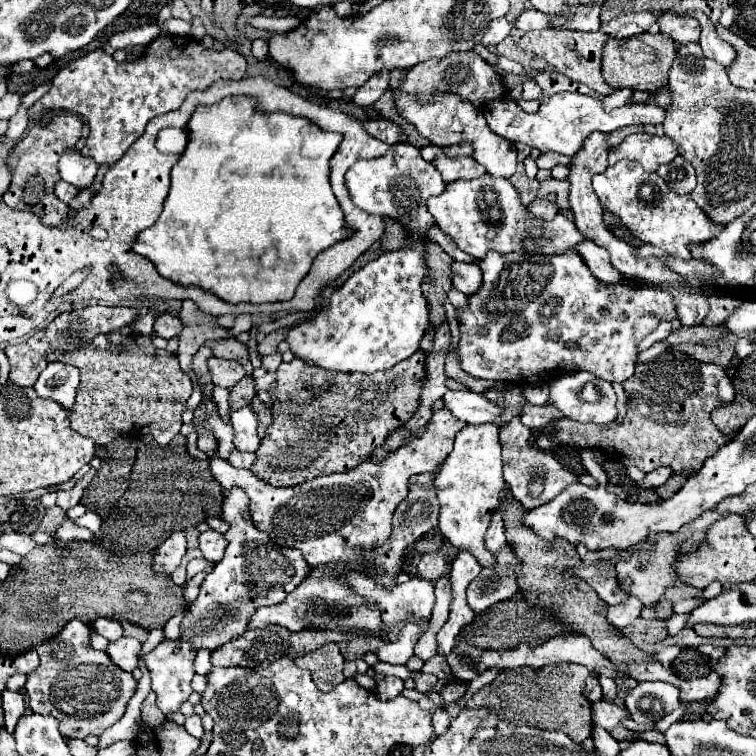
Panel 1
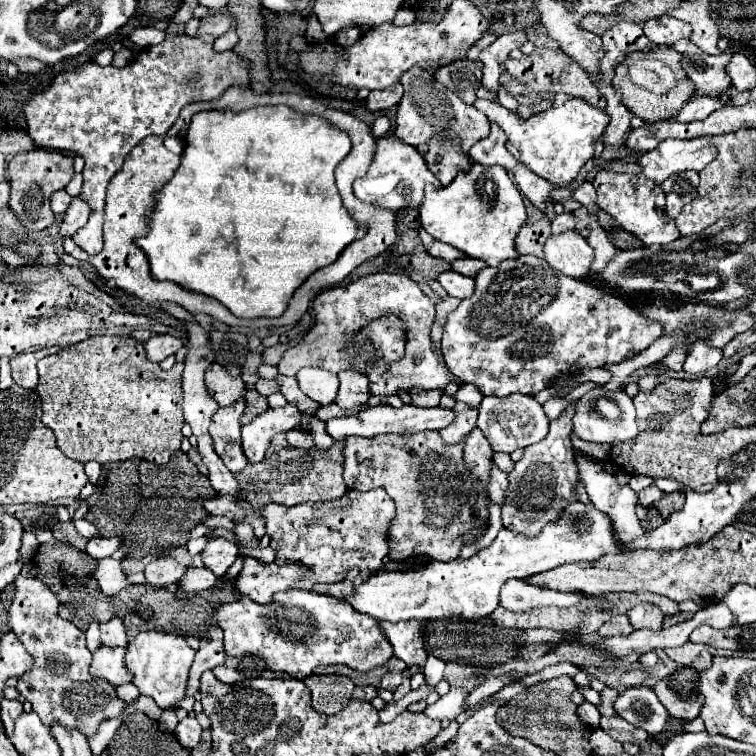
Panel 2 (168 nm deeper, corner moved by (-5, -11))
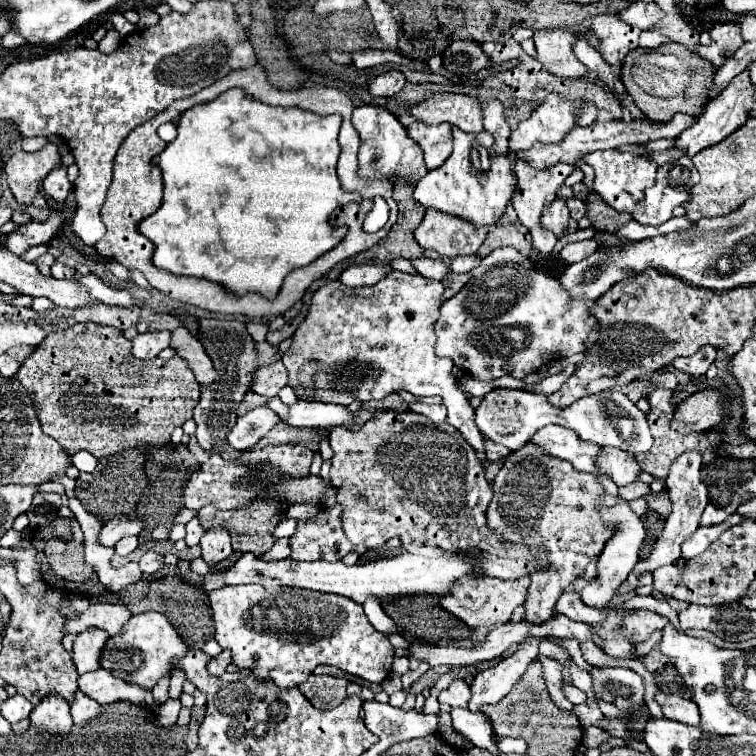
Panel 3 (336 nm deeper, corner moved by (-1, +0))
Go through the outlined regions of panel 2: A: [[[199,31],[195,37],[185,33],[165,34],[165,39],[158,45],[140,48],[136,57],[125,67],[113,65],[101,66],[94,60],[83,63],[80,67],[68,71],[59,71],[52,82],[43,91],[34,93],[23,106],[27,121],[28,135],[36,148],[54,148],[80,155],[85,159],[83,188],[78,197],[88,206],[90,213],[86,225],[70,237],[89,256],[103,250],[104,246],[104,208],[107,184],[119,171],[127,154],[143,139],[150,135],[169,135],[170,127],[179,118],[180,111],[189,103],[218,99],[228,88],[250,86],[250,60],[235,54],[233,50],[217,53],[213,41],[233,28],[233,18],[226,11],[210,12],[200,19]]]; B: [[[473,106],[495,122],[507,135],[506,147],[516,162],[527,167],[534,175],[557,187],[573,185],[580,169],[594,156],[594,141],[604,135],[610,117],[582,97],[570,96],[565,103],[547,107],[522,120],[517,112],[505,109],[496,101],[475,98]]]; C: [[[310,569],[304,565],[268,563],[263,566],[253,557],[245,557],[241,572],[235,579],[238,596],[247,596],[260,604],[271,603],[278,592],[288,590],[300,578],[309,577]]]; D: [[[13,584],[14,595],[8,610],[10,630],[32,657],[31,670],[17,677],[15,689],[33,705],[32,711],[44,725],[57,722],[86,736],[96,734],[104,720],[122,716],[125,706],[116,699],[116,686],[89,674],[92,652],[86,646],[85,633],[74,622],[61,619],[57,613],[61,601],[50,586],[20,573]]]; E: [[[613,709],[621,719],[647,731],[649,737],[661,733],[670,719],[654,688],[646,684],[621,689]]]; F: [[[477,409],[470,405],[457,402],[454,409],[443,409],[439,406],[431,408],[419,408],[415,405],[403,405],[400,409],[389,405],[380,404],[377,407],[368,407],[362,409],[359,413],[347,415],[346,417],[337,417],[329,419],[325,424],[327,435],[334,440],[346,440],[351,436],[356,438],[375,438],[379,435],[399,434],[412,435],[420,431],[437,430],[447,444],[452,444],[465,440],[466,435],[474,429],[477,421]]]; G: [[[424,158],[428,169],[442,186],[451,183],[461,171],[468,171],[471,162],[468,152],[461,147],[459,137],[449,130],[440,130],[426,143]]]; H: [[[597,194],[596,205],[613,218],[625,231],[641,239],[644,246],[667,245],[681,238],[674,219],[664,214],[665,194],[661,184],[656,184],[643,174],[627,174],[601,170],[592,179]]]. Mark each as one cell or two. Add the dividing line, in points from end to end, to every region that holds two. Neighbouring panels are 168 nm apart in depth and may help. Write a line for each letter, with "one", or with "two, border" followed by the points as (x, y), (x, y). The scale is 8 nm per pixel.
A: one
B: one
C: one
D: one
E: one
F: two, border (453, 410), (452, 421), (439, 431)
G: one
H: one

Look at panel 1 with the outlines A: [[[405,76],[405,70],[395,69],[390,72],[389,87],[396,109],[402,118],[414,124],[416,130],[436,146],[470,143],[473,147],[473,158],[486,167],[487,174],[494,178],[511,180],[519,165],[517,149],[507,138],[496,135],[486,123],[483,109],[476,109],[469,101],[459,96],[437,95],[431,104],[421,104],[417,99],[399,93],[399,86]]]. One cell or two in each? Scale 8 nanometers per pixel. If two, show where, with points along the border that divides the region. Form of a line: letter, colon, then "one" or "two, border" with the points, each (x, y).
A: one

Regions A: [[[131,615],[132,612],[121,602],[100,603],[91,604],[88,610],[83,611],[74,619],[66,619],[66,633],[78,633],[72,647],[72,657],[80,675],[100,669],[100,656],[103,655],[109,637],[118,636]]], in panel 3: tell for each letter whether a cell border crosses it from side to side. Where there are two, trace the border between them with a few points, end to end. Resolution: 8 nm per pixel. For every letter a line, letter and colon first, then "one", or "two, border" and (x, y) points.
A: two, border (78, 633), (88, 627), (99, 627), (110, 636)

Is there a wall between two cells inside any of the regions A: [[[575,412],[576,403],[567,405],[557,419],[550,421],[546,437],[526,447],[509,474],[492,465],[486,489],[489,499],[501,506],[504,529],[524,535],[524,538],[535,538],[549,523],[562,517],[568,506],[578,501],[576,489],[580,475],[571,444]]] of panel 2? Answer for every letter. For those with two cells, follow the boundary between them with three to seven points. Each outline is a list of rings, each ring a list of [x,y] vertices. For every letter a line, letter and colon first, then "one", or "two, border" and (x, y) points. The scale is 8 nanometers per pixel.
A: two, border (508, 474), (506, 494), (502, 506)

